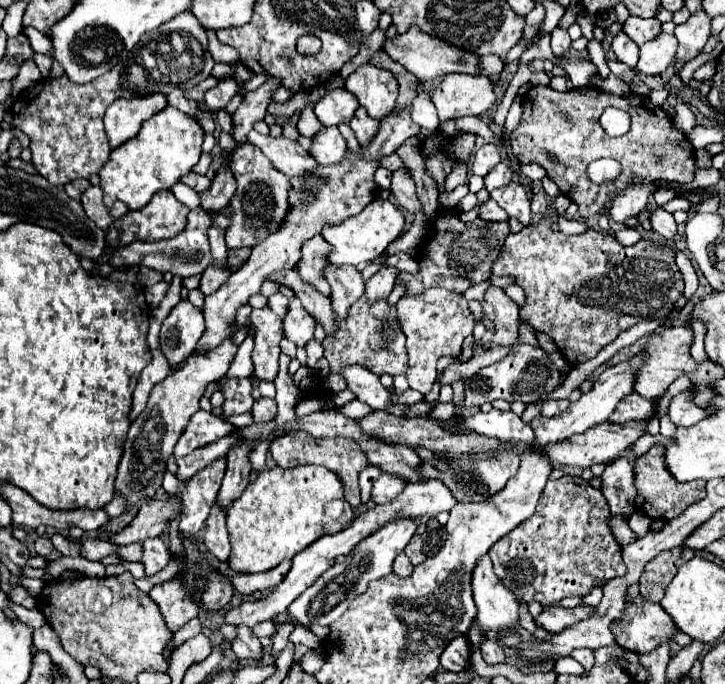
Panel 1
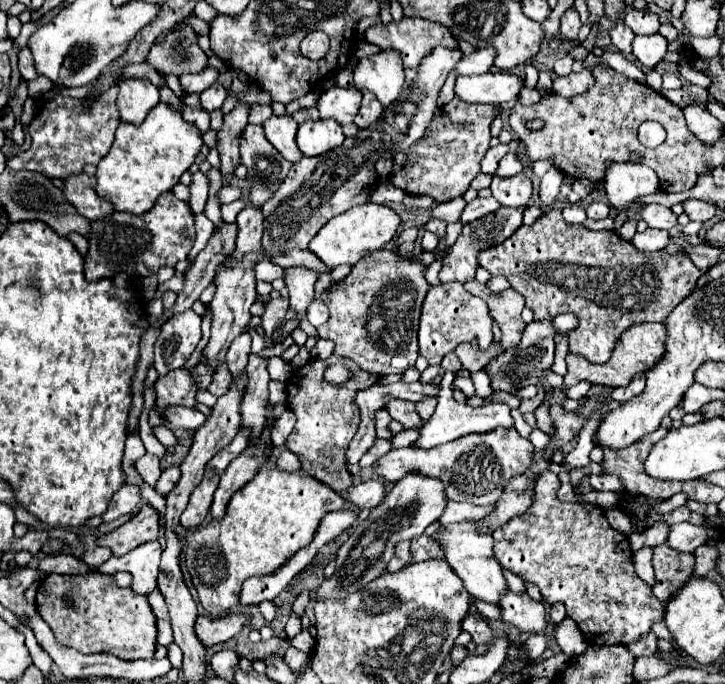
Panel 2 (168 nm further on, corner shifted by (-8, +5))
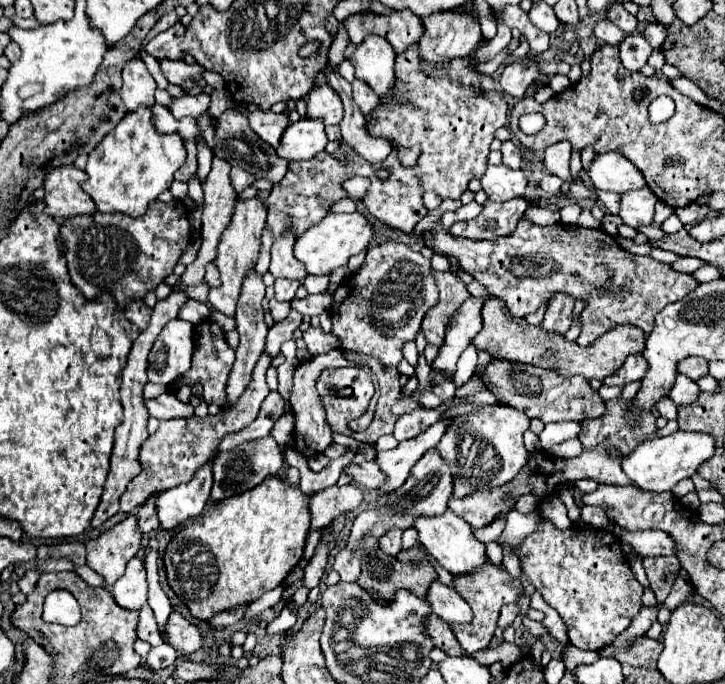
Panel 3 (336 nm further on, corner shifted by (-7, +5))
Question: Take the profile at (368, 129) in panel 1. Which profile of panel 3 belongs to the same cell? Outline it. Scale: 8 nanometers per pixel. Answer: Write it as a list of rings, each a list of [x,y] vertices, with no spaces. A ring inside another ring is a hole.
[[[356,79],[352,83],[352,91],[354,91],[354,101],[358,103],[358,107],[360,107],[360,111],[364,115],[368,115],[370,111],[374,111],[374,107],[378,105],[380,99],[374,95],[374,91],[366,83],[362,83],[362,81]]]

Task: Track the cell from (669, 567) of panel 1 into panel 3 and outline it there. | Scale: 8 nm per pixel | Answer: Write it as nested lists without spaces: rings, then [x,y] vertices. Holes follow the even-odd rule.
[[[646,557],[644,559],[644,569],[650,581],[650,587],[656,593],[658,603],[664,603],[664,599],[668,597],[682,565],[678,563],[678,559],[672,557]]]

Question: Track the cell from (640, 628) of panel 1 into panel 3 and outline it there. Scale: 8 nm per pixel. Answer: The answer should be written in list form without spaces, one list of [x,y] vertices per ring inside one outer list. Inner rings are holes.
[[[540,519],[534,533],[530,533],[518,547],[512,547],[512,553],[518,555],[522,571],[526,579],[536,587],[536,591],[544,597],[544,601],[560,613],[568,627],[570,643],[578,649],[604,649],[610,645],[638,615],[642,609],[642,585],[634,579],[630,563],[622,551],[622,541],[618,535],[596,529],[596,527],[568,527],[558,529],[550,519]]]

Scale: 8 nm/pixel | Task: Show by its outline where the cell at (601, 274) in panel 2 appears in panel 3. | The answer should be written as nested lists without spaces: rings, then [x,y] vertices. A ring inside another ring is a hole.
[[[522,219],[510,235],[490,241],[456,239],[442,229],[442,223],[438,223],[432,233],[434,239],[424,239],[424,243],[430,245],[434,253],[454,255],[462,271],[486,285],[490,295],[504,299],[506,307],[516,317],[536,313],[558,291],[566,291],[570,297],[584,301],[580,317],[582,331],[576,339],[582,347],[590,347],[600,335],[624,323],[650,333],[654,317],[666,305],[686,297],[700,285],[692,273],[678,273],[672,265],[660,263],[652,255],[624,251],[616,239],[602,229],[582,229],[564,223],[540,227]]]

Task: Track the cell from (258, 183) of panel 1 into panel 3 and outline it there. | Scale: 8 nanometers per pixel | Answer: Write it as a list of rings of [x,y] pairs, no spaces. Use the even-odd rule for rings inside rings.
[[[234,109],[224,111],[218,119],[216,119],[216,145],[214,145],[214,153],[224,157],[226,161],[230,161],[236,167],[242,167],[244,171],[252,173],[256,179],[268,179],[270,183],[280,183],[282,177],[286,175],[288,163],[286,159],[276,155],[276,149],[270,147],[268,143],[262,143],[262,139],[258,139],[258,135],[254,135],[252,127],[248,125],[248,117],[240,115]]]

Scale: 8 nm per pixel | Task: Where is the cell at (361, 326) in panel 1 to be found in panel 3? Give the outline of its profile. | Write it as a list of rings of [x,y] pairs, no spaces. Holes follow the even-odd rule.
[[[386,241],[368,249],[358,273],[350,275],[332,297],[330,333],[338,337],[340,349],[358,351],[384,365],[398,367],[404,359],[404,343],[416,341],[426,311],[438,301],[438,287],[428,259],[404,243]]]

